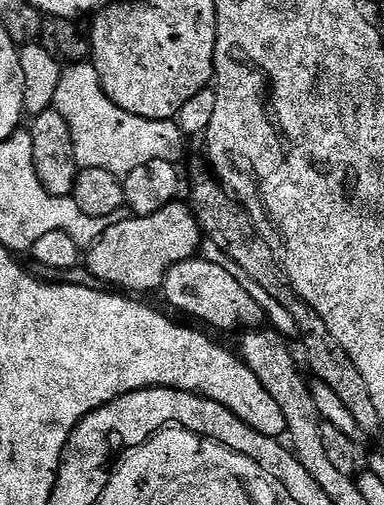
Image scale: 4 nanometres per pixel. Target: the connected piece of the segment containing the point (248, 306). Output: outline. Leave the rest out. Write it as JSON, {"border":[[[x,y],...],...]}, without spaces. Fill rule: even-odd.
{"border":[[[199,255],[171,267],[163,277],[161,293],[173,308],[215,329],[235,329],[238,325],[259,327],[265,321],[264,311],[257,299],[253,299],[253,295],[249,295],[249,291],[245,291],[245,287],[241,287],[241,283],[237,283],[229,271],[225,271],[225,267],[217,267],[217,263]]]}

